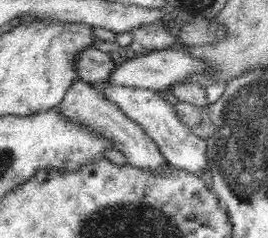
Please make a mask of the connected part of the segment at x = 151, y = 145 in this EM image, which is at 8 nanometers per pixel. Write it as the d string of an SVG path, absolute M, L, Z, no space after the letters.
M75 79L71 83L71 87L67 89L65 97L57 105L59 114L69 122L73 122L77 126L81 125L81 128L87 128L91 134L103 136L111 147L118 149L125 155L127 164L151 171L157 171L157 169L165 166L167 162L164 160L163 154L159 152L159 148L155 147L155 142L151 140L151 137L147 136L141 125L127 117L127 114L123 113L118 105L109 101L104 96L102 89L103 85L97 86L81 79Z

